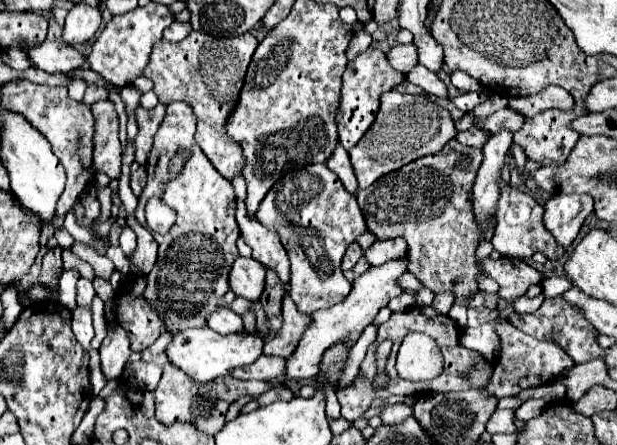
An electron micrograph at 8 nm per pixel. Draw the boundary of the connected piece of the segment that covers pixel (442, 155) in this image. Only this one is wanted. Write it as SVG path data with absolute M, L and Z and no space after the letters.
M451 139L439 153L411 161L399 171L383 175L371 187L357 191L367 231L373 233L377 241L403 237L407 241L409 273L413 273L433 293L453 291L457 299L461 299L477 289L479 275L489 275L501 285L499 297L513 301L531 285L541 283L541 271L513 257L501 257L497 261L491 257L475 257L477 245L492 239L496 219L492 219L489 227L479 227L472 203L469 203L469 191L483 161L481 149L469 147L463 155L455 151L455 145L457 141Z

